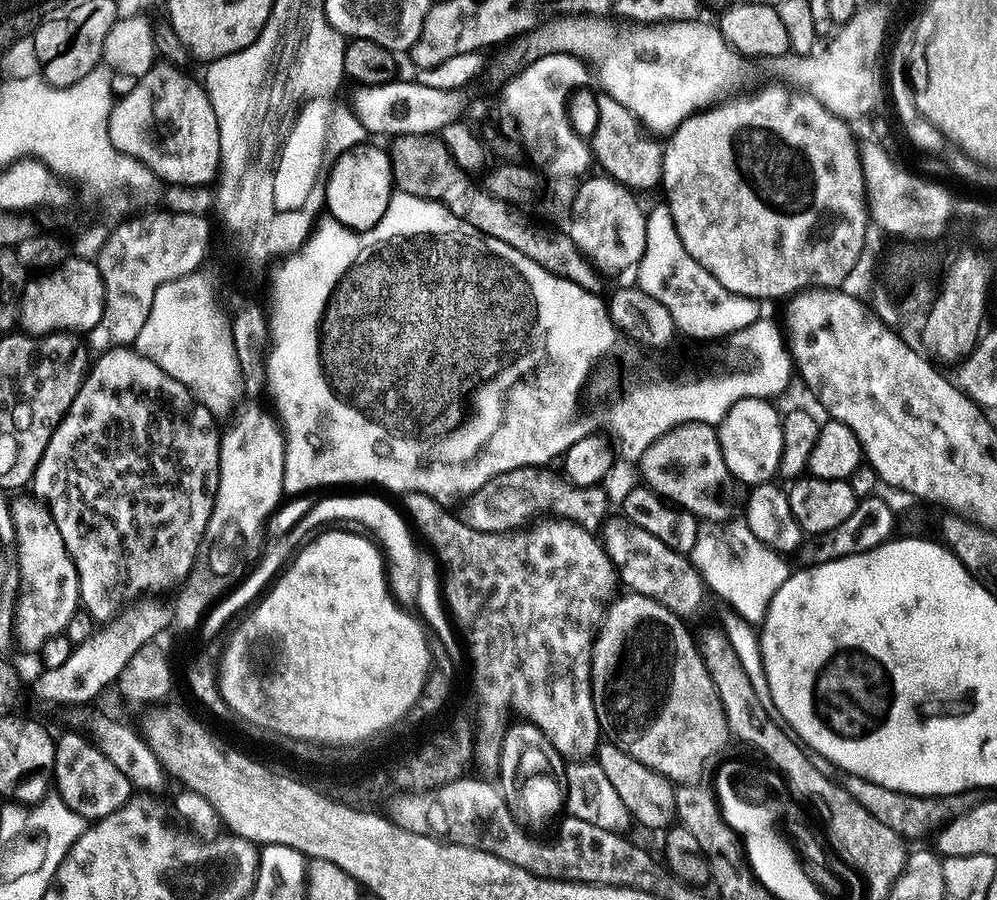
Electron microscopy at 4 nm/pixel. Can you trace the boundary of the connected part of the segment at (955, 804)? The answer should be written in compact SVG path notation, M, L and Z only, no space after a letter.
M829 760L821 761L820 766L826 771L830 782L842 786L842 790L846 790L846 794L850 794L859 804L866 806L866 810L870 814L874 814L874 818L878 818L882 822L882 826L890 826L890 830L894 830L908 842L920 840L923 836L930 835L929 837L931 837L933 834L939 833L945 827L946 822L965 816L978 803L977 793L972 790L956 792L952 796L937 796L931 802L925 803L923 799L913 799L907 794L883 788L881 784L875 784L866 778L855 776L852 772L843 772L841 768L832 765Z

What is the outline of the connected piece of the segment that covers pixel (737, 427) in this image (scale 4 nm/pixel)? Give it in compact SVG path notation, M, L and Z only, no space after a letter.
M758 396L740 400L724 415L718 426L722 458L729 473L747 486L769 483L779 473L782 454L782 416L776 413L775 403Z

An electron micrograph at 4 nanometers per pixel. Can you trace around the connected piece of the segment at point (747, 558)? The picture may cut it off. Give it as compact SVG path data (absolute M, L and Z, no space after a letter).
M705 540L697 542L691 550L690 559L693 568L700 574L700 579L704 581L709 593L717 592L722 599L725 600L727 607L731 611L736 612L743 620L748 621L753 626L760 626L764 623L764 615L768 613L770 602L774 598L774 594L787 582L790 575L790 567L779 553L773 548L767 548L762 543L749 543L749 548L744 548L740 553L731 552L727 543L722 546L710 544Z

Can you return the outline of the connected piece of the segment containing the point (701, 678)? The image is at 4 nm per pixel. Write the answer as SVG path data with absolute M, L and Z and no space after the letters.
M624 595L612 601L602 621L598 637L594 642L592 655L592 698L596 701L598 722L600 723L603 735L611 743L617 744L626 755L634 757L638 762L645 764L647 768L652 768L654 771L662 773L662 775L667 776L669 780L675 782L677 785L691 785L693 782L699 781L696 779L703 774L708 760L714 759L727 746L728 738L730 739L728 715L725 712L723 702L719 698L719 692L706 670L704 660L700 656L697 641L694 639L694 636L692 640L687 626L684 625L687 623L681 617L675 616L669 608L659 604L657 600L650 599L649 596Z

